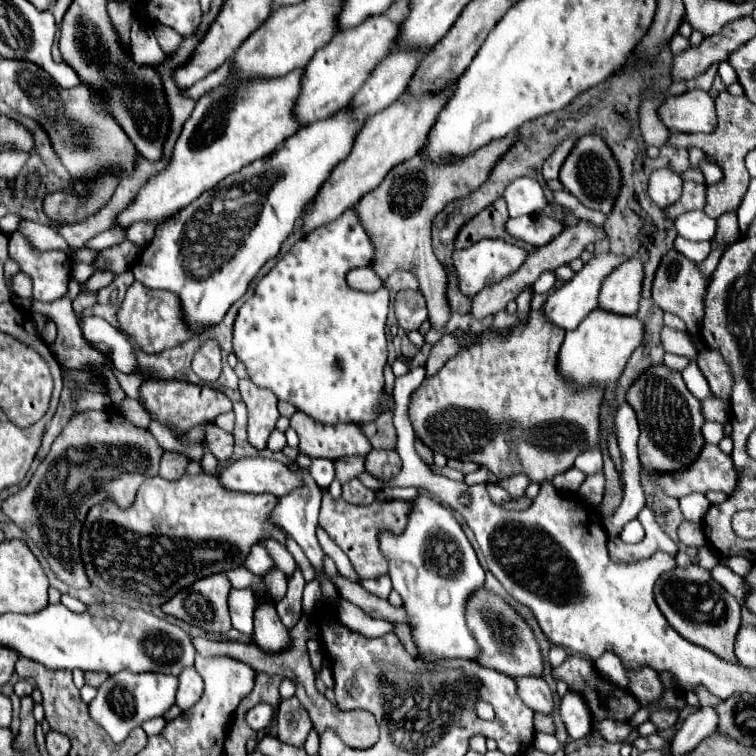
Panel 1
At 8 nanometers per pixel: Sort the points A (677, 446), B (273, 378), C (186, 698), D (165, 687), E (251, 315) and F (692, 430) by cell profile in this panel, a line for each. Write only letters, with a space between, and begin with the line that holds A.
A F
B E
C
D

